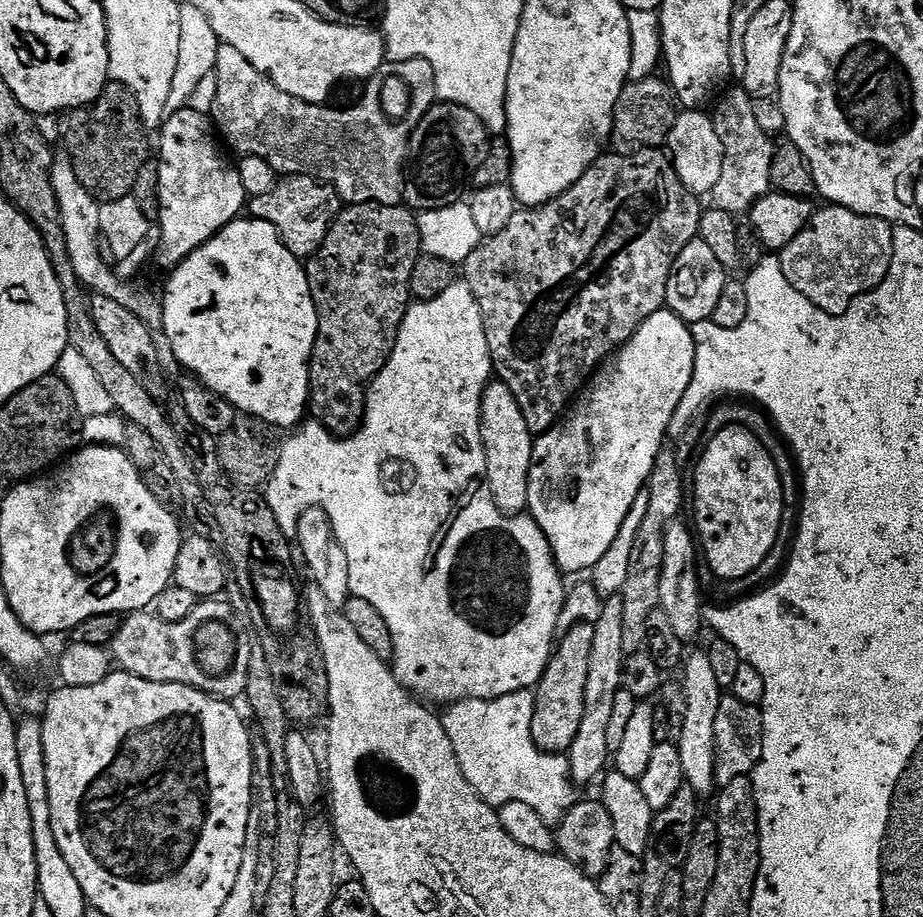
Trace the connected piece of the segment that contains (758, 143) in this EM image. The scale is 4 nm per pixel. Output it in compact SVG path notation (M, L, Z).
M743 86L731 88L729 87L719 97L720 105L717 106L716 112L711 113L712 125L718 134L718 142L722 142L724 157L722 174L718 178L718 186L714 186L714 190L710 193L710 200L715 207L727 212L748 214L763 196L773 191L770 162L774 144L771 144L773 141L770 136L763 132L754 118L753 97L748 95Z

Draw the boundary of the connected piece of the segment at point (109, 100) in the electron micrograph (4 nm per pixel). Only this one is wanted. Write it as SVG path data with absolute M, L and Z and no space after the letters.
M109 82L102 94L94 102L81 108L71 108L63 113L60 120L60 140L64 143L67 163L72 165L74 174L78 174L78 182L101 205L116 204L119 200L128 200L134 190L134 178L138 178L138 170L149 159L148 144L144 141L146 129L140 121L140 107L134 94L126 86Z

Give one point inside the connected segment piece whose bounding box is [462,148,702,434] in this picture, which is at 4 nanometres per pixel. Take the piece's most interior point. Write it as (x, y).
(563, 286)

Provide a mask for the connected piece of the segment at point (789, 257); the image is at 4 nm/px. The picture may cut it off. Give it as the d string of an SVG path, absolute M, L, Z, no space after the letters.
M835 206L817 207L808 224L787 246L779 249L786 282L818 310L840 316L867 292L873 292L886 278L892 261L892 229L887 220L854 214Z

